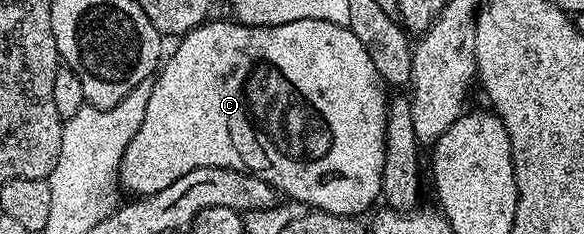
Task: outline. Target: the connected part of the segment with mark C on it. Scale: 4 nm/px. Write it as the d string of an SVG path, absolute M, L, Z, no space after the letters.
M207 20L201 26L197 26L194 30L189 30L186 34L181 35L178 47L174 51L169 51L168 57L161 63L160 69L154 78L154 87L152 88L152 96L148 96L148 112L144 112L144 120L140 120L140 128L136 132L136 136L132 136L132 144L128 144L128 148L122 157L122 163L118 169L118 181L123 191L131 190L131 195L145 196L147 194L155 194L163 188L168 188L168 184L176 184L176 180L180 180L180 176L188 176L188 172L192 172L192 168L208 168L215 166L216 168L232 168L236 172L244 172L256 176L260 180L264 180L268 184L272 184L272 188L281 192L287 199L303 202L308 208L323 214L341 214L343 216L362 216L362 213L373 204L379 201L382 192L382 169L384 168L384 148L386 147L386 104L388 101L388 90L384 85L381 76L376 72L376 64L372 64L372 59L368 57L368 52L364 52L364 44L360 44L360 40L356 40L356 36L350 30L350 27L340 24L332 24L328 20L292 20L288 24L276 24L275 26L245 26L243 22L237 20L229 20L230 22L214 22L215 20Z

